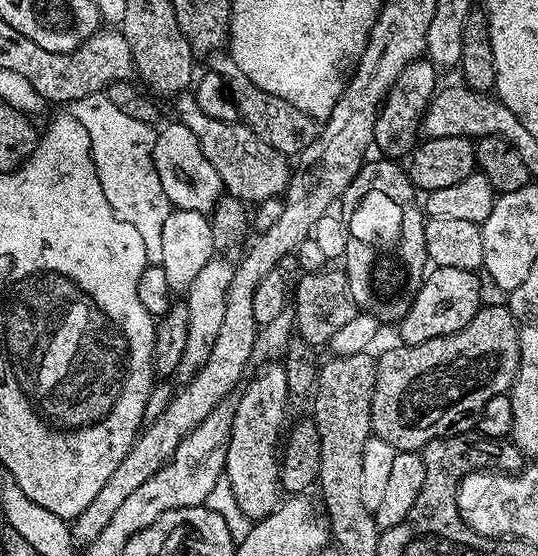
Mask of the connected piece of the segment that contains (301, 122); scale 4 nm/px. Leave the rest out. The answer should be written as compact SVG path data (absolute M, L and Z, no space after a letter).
M230 51L212 52L209 60L210 71L221 76L227 92L230 93L238 112L238 119L246 124L249 130L253 130L253 134L257 134L261 142L269 142L273 150L282 152L288 158L295 158L316 140L316 121L312 120L309 114L297 110L297 106L285 102L285 98L277 98L277 94L269 94L261 90L261 86L253 86L253 82L249 82L249 77L241 71L241 66L233 62Z

